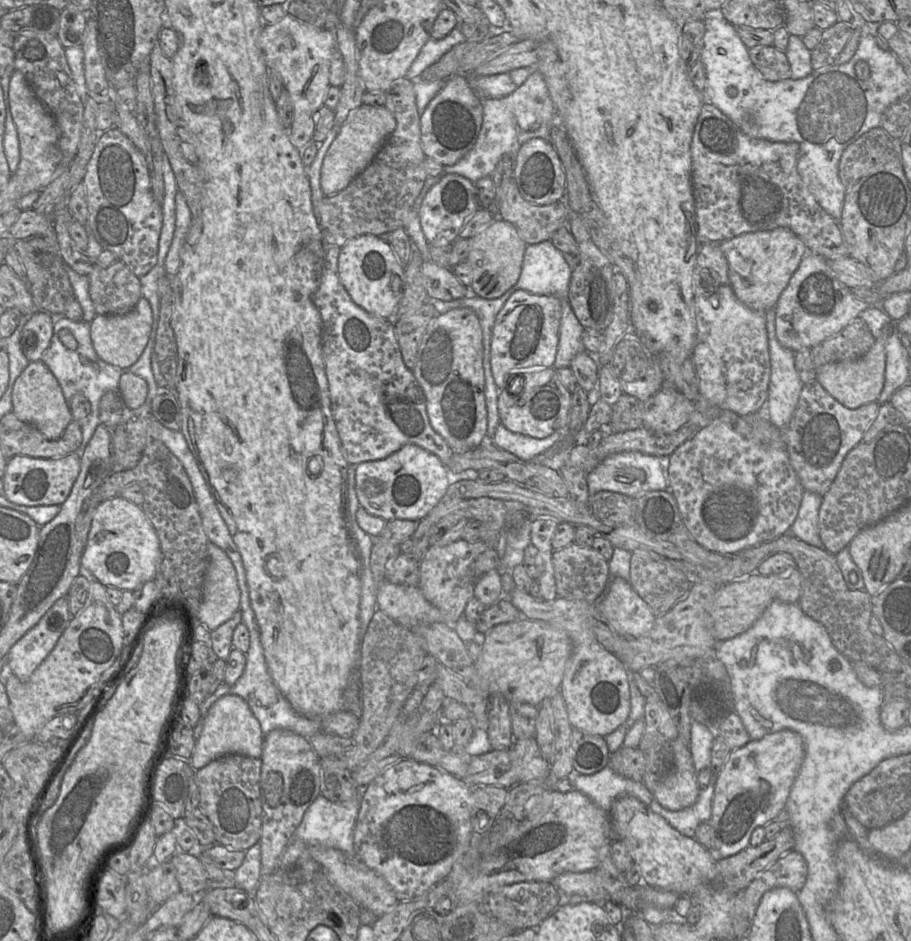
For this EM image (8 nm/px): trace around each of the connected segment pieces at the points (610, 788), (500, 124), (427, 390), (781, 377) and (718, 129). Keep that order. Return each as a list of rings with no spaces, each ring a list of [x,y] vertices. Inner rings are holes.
[[[609,766],[591,775],[572,772],[567,777],[573,789],[585,794],[607,813],[610,812],[614,801],[621,796],[635,797],[646,806],[649,806],[653,799],[652,793],[643,782],[626,778]]]
[[[535,68],[526,81],[510,95],[482,99],[482,103],[482,126],[473,147],[454,165],[444,166],[444,170],[439,175],[428,176],[411,210],[419,210],[428,191],[447,174],[459,174],[475,183],[483,177],[491,176],[504,155],[516,157],[520,147],[528,140],[532,138],[551,140],[551,129],[556,122],[556,110],[546,82]]]
[[[454,308],[439,314],[428,324],[412,370],[426,401],[433,429],[454,453],[481,446],[487,436],[483,333],[479,319],[469,308]]]
[[[774,307],[765,316],[771,365],[767,418],[783,432],[793,416],[804,383],[795,369],[795,352],[781,346],[776,338]]]
[[[705,102],[693,130],[690,150],[697,236],[701,243],[721,243],[742,234],[786,228],[804,242],[808,254],[818,254],[825,259],[849,257],[839,222],[821,208],[798,173],[797,143],[750,137],[718,108]]]

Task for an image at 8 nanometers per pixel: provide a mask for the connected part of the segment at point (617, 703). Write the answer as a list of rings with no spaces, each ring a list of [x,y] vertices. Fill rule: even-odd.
[[[517,588],[508,598],[520,612],[519,619],[545,621],[566,633],[572,641],[572,654],[559,687],[571,726],[589,735],[605,737],[624,724],[631,708],[629,669],[597,641],[589,624],[590,603],[562,597],[545,601]]]

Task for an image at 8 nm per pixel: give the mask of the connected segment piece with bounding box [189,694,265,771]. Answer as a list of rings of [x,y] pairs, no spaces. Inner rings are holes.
[[[227,694],[217,700],[209,709],[200,738],[196,741],[190,764],[195,771],[211,761],[228,754],[240,754],[261,758],[265,735],[248,703],[240,696]]]

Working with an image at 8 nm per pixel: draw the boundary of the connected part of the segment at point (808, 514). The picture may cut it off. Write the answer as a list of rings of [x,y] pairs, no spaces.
[[[805,490],[797,517],[791,526],[790,534],[818,548],[823,548],[818,531],[818,515],[822,496]]]

